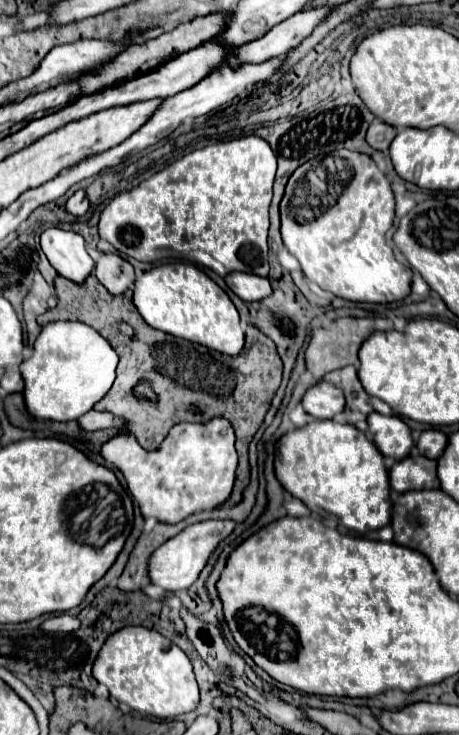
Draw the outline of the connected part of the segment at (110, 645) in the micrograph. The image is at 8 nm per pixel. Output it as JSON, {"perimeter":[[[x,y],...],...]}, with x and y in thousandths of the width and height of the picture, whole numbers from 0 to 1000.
{"perimeter":[[[272,852],[229,871],[203,903],[203,922],[229,931],[259,955],[338,977],[381,977],[434,958],[434,936],[407,890],[346,860],[307,852]]]}

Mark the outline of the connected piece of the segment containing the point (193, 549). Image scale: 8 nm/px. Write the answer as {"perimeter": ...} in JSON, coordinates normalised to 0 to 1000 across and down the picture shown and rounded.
{"perimeter":[[[447,707],[434,713],[407,716],[394,727],[364,735],[355,743],[346,743],[333,751],[333,756],[325,762],[329,792],[351,797],[355,803],[368,803],[368,805],[407,803],[434,786],[438,776],[451,770],[451,765],[455,765],[460,754],[468,751],[468,746],[477,743],[477,737],[486,732],[495,732],[508,721],[512,721],[508,707]]]}

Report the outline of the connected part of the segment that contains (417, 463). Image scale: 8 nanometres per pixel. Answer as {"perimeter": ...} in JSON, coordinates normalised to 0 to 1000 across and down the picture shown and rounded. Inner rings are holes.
{"perimeter":[[[891,618],[887,623],[856,631],[856,637],[847,639],[847,656],[865,669],[956,664],[952,629],[917,618]]]}

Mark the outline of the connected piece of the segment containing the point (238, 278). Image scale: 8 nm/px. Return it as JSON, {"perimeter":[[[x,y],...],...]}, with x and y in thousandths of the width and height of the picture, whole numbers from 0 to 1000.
{"perimeter":[[[503,370],[490,378],[490,384],[534,411],[564,411],[595,397],[586,378],[551,376],[551,373],[534,373],[534,370]]]}

